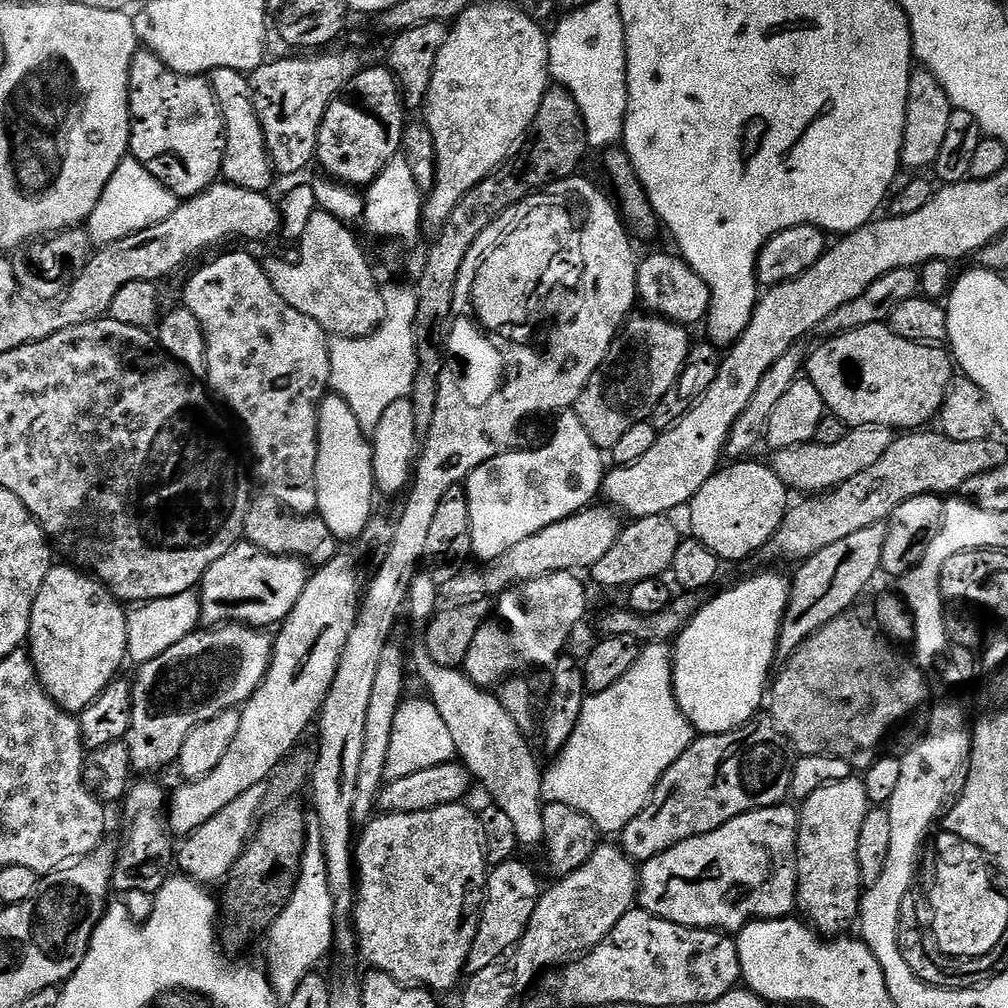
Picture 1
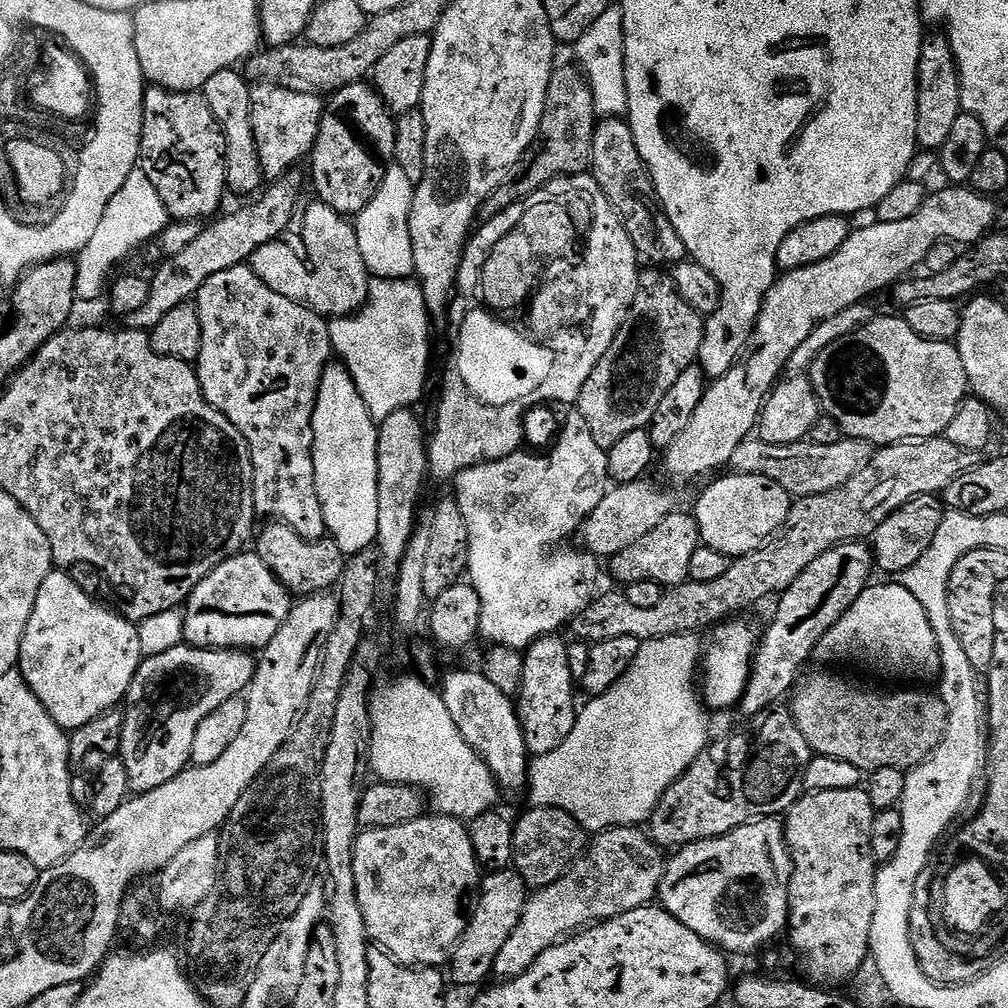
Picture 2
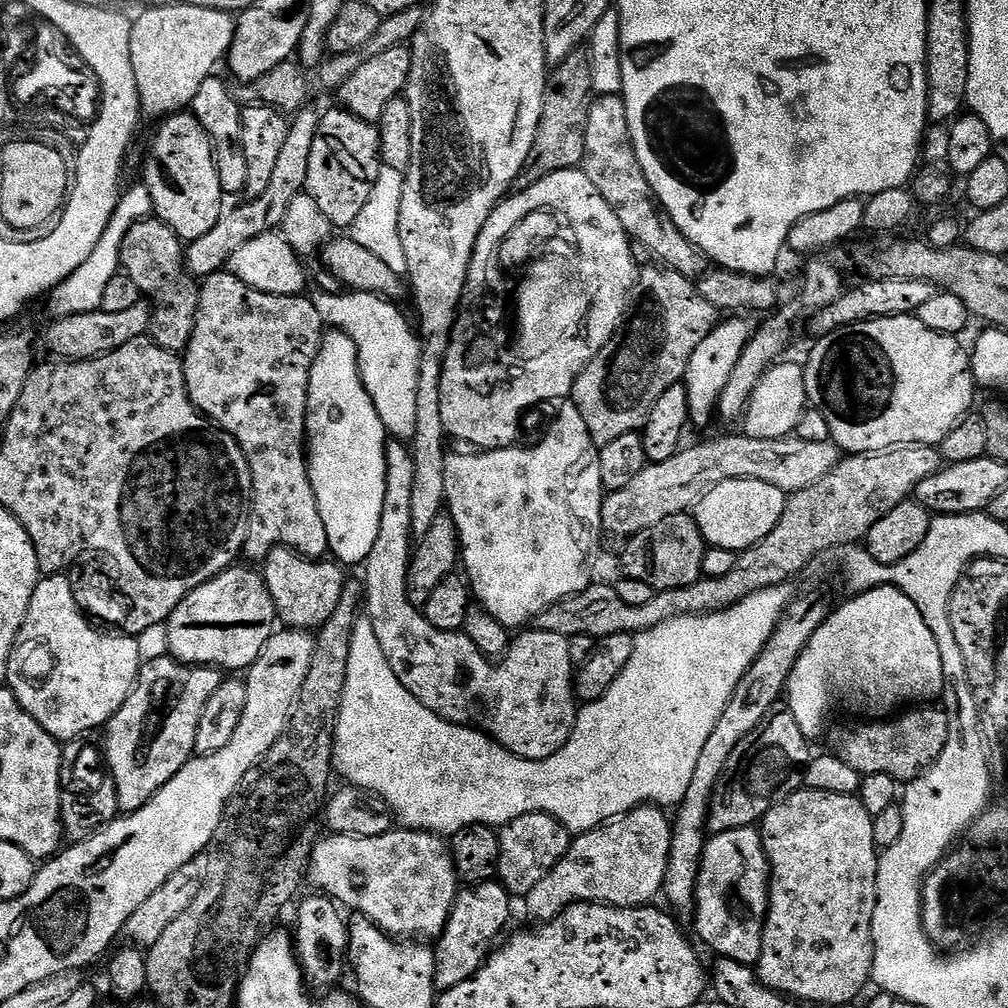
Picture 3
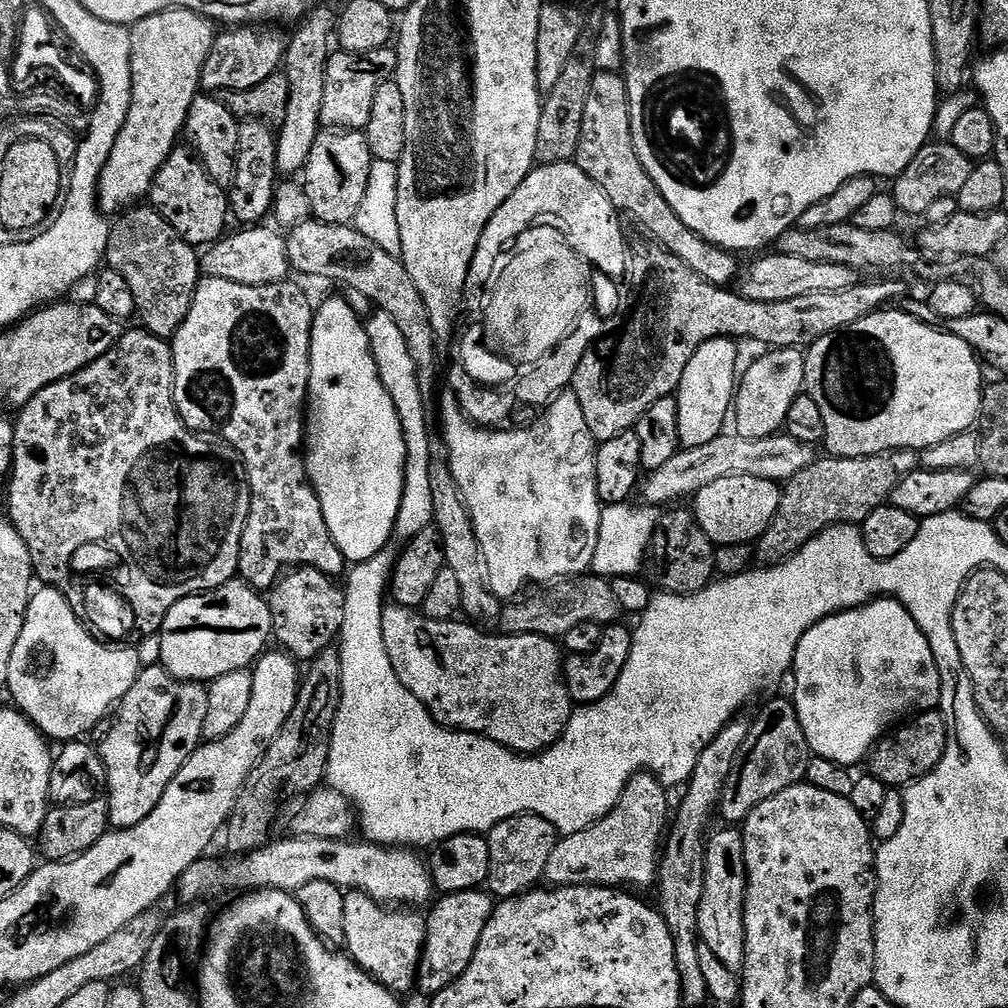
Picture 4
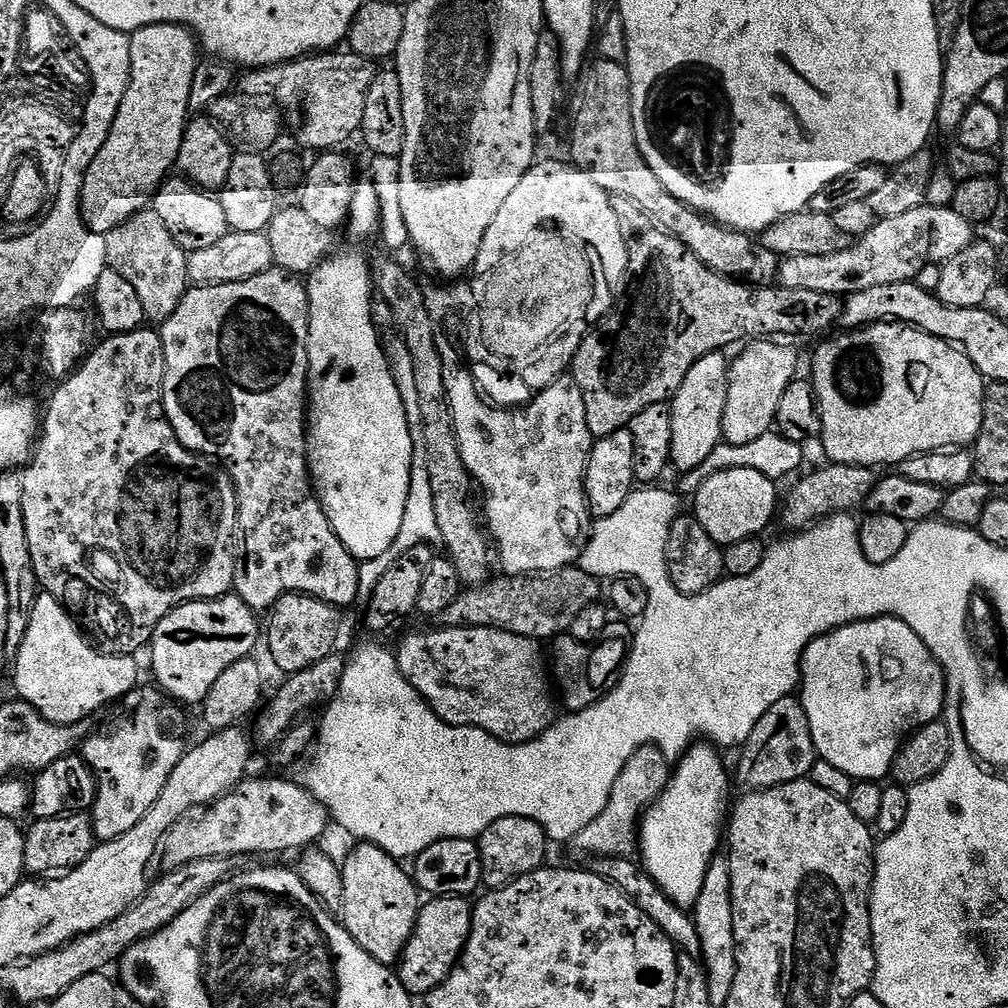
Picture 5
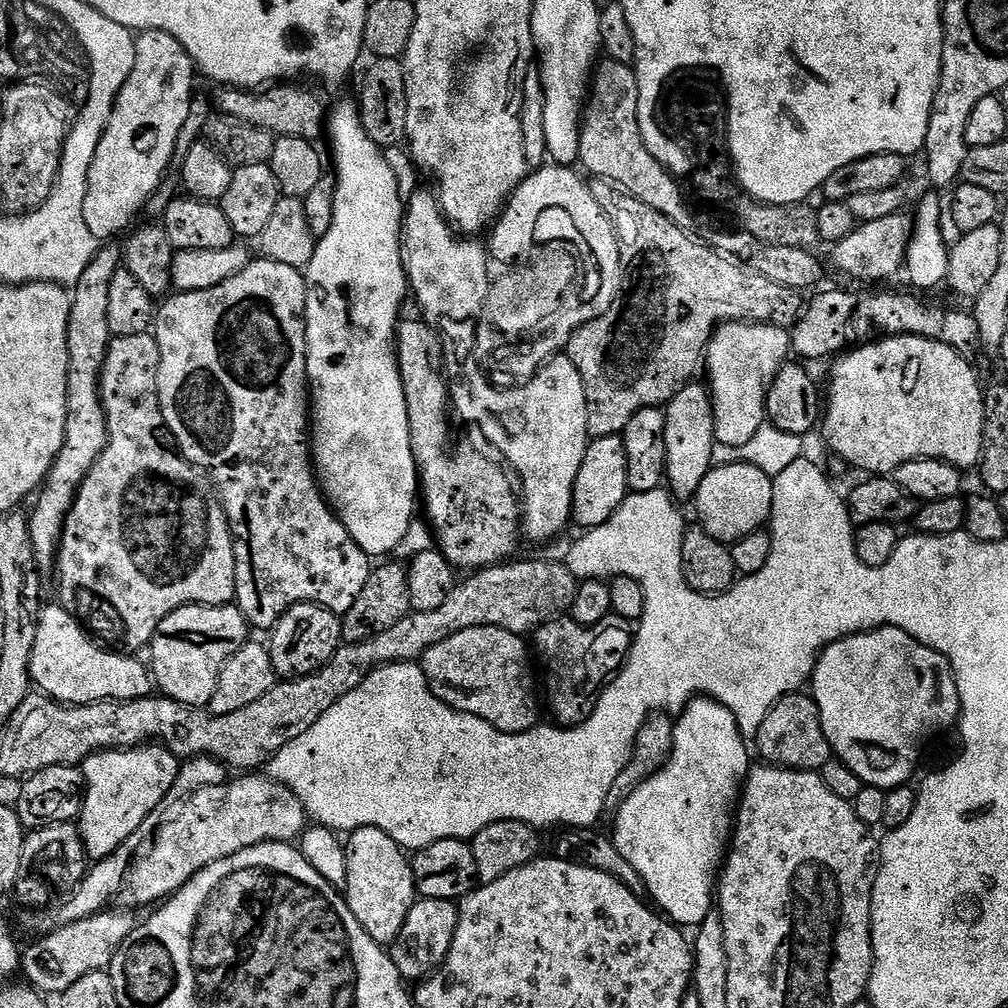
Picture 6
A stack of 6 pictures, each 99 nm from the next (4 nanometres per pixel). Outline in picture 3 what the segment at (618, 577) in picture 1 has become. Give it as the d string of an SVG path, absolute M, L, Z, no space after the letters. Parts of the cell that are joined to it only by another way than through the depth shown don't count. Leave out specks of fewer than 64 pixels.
M688 512L662 518L658 526L650 526L650 530L639 532L625 544L628 545L620 556L623 575L638 578L638 582L646 582L656 592L678 590L698 582L704 576L702 558L706 545L696 525L695 515Z

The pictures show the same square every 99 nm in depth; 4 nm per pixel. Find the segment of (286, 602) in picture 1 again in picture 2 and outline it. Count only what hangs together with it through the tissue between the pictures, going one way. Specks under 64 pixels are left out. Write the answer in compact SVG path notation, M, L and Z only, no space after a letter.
M244 550L222 561L188 596L182 608L183 643L194 648L218 648L221 650L259 650L278 634L294 607L293 597L276 575L262 562L255 551Z

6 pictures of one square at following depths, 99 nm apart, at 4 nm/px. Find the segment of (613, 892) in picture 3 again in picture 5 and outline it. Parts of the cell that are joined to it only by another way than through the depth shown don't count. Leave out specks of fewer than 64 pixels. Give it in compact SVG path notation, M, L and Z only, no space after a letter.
M655 744L642 746L630 758L630 762L626 762L622 774L618 774L618 782L614 782L610 790L606 810L602 810L602 814L598 814L598 818L594 818L594 822L590 822L586 830L582 830L582 834L572 839L571 847L576 847L580 852L588 852L589 857L631 857L638 848L640 822L644 819L644 813L664 793L673 771L673 765L664 757L660 748Z

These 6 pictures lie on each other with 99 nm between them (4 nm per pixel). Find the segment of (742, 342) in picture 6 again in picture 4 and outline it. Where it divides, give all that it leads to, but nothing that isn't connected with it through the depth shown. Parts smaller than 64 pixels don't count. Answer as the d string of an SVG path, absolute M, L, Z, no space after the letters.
M781 348L779 350L765 351L765 356L760 356L748 369L743 369L742 375L738 380L738 387L736 390L736 398L734 401L734 424L736 420L736 428L734 428L735 435L746 438L747 440L757 440L758 438L766 438L767 436L775 436L787 425L788 415L790 414L790 406L794 406L794 398L798 398L805 391L804 387L804 357L805 353L799 348Z

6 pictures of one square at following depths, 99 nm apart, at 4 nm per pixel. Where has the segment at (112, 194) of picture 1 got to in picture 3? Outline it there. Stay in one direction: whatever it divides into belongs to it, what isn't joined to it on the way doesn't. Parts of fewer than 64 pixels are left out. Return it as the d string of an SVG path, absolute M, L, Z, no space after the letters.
M136 182L133 188L125 187L120 194L120 200L116 203L114 214L102 234L98 238L98 246L94 246L94 251L90 253L90 258L70 274L57 288L53 288L46 297L48 303L49 317L52 320L70 318L74 314L90 314L100 311L102 306L102 294L106 290L106 285L110 283L110 278L114 278L120 271L120 251L122 250L122 238L130 234L130 226L134 226L140 220L149 219L153 215L152 199L150 190L146 190L143 182Z

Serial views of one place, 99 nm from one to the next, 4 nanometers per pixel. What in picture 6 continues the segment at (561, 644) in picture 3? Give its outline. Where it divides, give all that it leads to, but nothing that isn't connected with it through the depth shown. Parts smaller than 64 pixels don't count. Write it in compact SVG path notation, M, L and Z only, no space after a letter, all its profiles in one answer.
M474 626L470 630L462 630L462 634L454 634L454 638L446 638L446 642L438 642L438 646L430 646L419 661L419 666L426 674L426 682L432 693L446 702L446 706L474 718L482 718L482 722L490 722L490 726L499 732L522 734L537 727L539 720L536 719L540 716L540 708L536 705L538 680L532 677L534 660L530 655L529 641L527 644L524 640L527 639L521 633L502 630L498 626Z

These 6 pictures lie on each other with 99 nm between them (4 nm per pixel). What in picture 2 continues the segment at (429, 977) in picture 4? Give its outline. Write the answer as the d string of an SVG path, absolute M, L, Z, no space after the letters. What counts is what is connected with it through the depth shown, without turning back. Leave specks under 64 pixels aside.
M496 870L479 881L480 893L476 896L476 905L471 905L464 933L452 950L452 958L446 965L446 980L449 985L461 984L468 988L471 984L483 985L487 976L493 975L492 967L498 958L498 950L506 946L506 938L514 930L518 918L529 898L523 880L512 870Z

